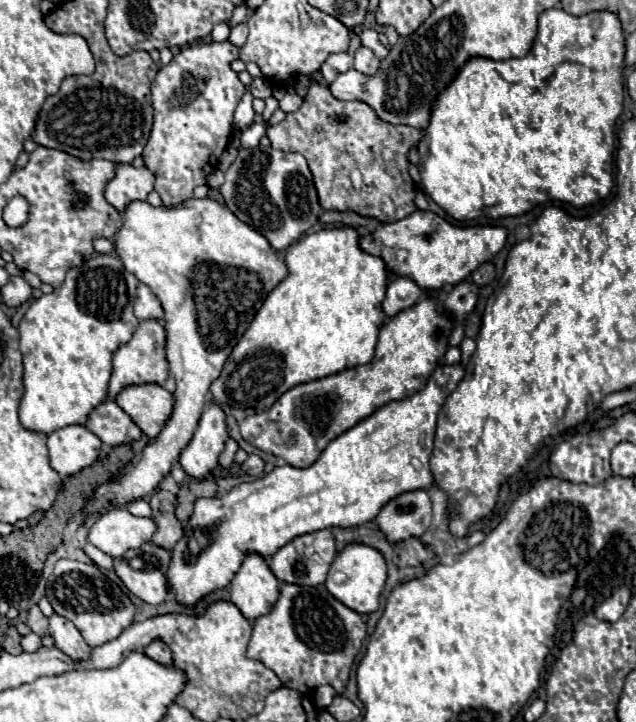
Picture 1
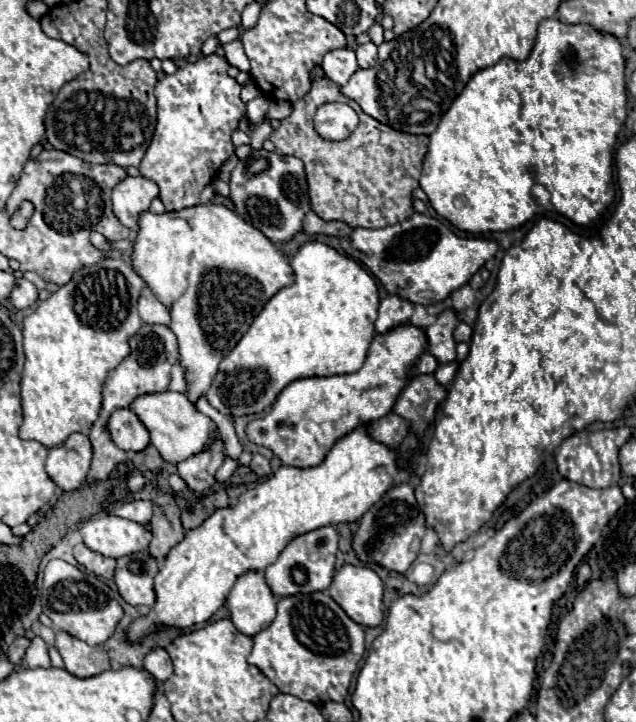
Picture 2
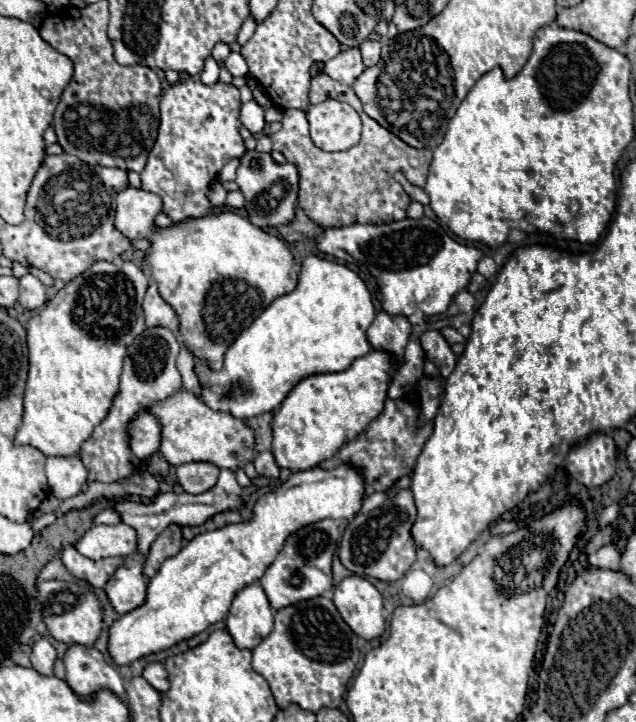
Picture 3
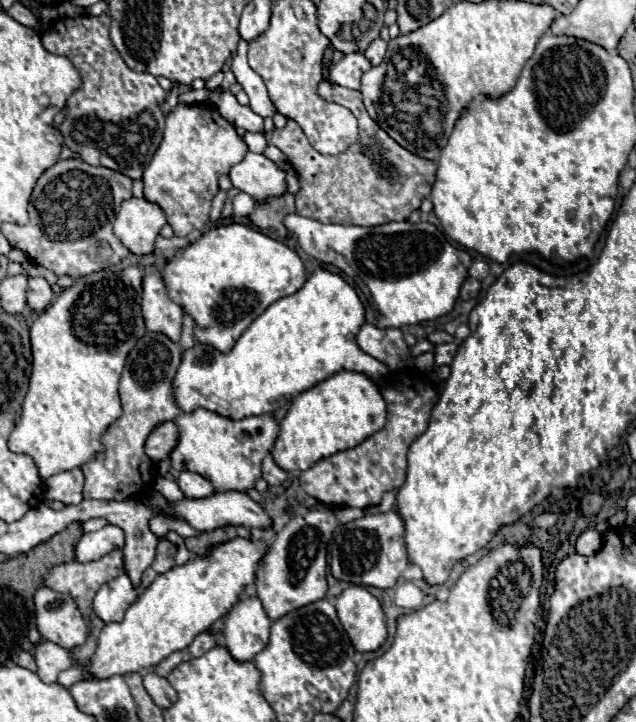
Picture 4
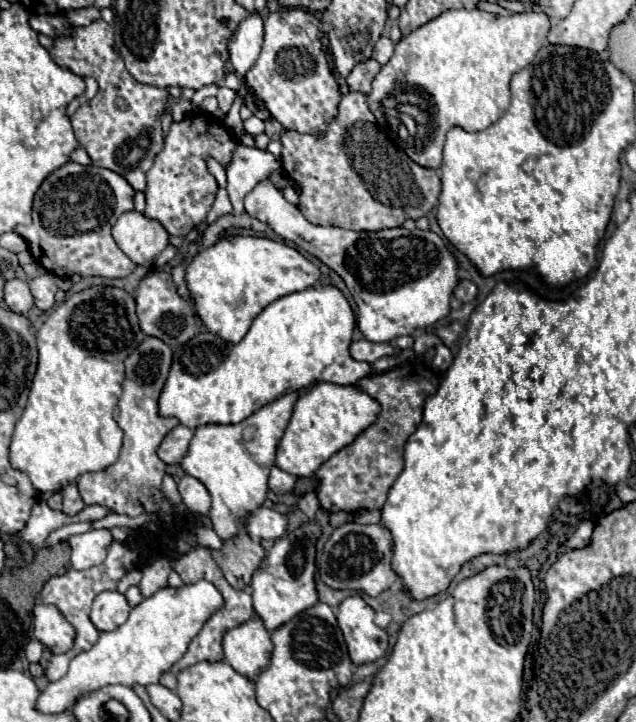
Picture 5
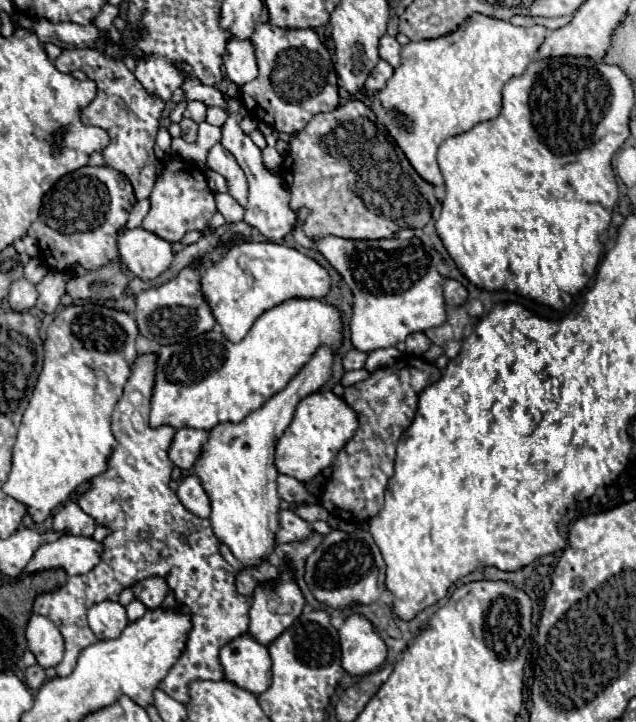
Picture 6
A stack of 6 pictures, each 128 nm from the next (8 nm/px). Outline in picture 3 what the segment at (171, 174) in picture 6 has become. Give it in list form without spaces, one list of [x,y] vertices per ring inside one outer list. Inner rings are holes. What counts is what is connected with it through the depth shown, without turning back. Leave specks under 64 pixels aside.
[[[188,78],[170,86],[162,94],[158,138],[140,178],[146,192],[154,192],[162,198],[164,212],[174,224],[212,212],[208,200],[210,184],[226,162],[240,158],[246,152],[244,140],[238,132],[242,126],[238,120],[238,108],[240,94],[232,84],[216,82],[214,86],[204,86],[202,82]]]

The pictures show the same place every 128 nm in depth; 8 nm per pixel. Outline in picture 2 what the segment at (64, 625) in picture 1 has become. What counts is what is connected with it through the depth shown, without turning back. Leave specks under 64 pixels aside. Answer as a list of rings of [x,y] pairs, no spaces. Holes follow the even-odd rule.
[[[56,632],[56,650],[66,664],[66,670],[78,678],[90,678],[110,670],[108,654],[102,646],[88,646],[66,632]]]

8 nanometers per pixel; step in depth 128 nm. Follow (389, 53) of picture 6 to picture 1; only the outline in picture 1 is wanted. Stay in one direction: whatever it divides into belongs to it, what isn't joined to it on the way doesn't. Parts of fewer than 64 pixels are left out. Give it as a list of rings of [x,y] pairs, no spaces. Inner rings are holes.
[[[366,46],[358,48],[354,54],[354,68],[362,74],[374,74],[374,68],[378,68],[378,58],[374,56],[374,52]]]

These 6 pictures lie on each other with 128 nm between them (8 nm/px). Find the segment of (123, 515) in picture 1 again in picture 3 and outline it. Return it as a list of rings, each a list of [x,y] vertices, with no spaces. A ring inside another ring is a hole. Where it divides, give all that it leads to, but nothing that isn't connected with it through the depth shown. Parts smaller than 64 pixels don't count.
[[[122,522],[116,526],[92,526],[76,542],[76,550],[90,560],[100,560],[106,556],[128,556],[136,550],[136,532]]]

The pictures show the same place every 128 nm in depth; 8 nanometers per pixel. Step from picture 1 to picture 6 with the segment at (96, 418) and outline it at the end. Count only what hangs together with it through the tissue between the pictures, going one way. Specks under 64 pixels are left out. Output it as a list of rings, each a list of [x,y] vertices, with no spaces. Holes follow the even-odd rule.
[[[180,428],[176,430],[176,436],[170,446],[170,460],[182,468],[182,470],[192,470],[194,464],[198,462],[204,444],[208,442],[208,432],[206,430],[194,430],[194,428]]]

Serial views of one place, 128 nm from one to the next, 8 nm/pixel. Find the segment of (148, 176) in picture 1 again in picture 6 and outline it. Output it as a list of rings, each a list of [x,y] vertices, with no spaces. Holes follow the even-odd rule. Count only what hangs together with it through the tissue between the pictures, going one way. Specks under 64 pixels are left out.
[[[134,228],[118,236],[118,250],[126,268],[144,282],[158,278],[174,260],[170,242],[142,228]]]

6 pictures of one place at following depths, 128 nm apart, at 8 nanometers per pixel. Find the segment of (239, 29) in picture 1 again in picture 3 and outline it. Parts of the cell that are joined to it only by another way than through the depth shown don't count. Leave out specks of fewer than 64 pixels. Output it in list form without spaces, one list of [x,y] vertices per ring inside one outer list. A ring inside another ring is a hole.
[[[230,52],[230,56],[226,58],[226,70],[236,78],[236,76],[244,76],[248,72],[248,66],[238,52]]]

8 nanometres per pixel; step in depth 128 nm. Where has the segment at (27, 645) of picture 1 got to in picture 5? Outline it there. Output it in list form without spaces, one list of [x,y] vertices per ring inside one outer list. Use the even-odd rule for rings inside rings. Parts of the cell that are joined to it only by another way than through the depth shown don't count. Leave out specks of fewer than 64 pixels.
[[[112,542],[110,548],[108,548],[106,560],[104,560],[100,566],[90,568],[90,570],[84,570],[84,572],[68,570],[66,574],[54,576],[54,578],[50,578],[50,580],[44,584],[44,588],[42,588],[40,596],[38,596],[38,602],[40,602],[40,604],[52,604],[52,606],[56,606],[58,612],[72,624],[72,628],[74,628],[74,632],[76,632],[74,646],[72,646],[68,652],[50,658],[50,666],[48,666],[48,670],[46,670],[48,680],[58,680],[58,678],[62,678],[62,676],[68,672],[70,660],[72,660],[76,654],[80,654],[80,652],[84,652],[84,650],[90,650],[90,648],[96,644],[100,632],[96,630],[90,618],[88,618],[90,606],[92,606],[94,598],[96,598],[100,592],[116,590],[118,580],[120,580],[126,572],[130,572],[132,568],[136,568],[136,548],[130,548],[126,542]]]

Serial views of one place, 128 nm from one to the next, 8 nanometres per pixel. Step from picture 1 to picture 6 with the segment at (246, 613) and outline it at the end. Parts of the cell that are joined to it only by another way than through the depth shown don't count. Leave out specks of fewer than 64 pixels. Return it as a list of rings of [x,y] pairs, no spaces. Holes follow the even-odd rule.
[[[248,634],[228,642],[220,650],[220,662],[224,668],[224,678],[232,680],[232,684],[236,684],[238,688],[260,694],[270,684],[272,662],[268,648],[258,644]]]

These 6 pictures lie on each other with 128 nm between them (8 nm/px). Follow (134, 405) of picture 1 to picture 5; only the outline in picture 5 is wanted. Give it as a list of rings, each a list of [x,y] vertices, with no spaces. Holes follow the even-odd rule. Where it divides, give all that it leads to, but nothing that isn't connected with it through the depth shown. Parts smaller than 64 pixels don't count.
[[[292,390],[268,402],[238,424],[206,424],[194,430],[188,454],[180,466],[186,474],[198,478],[208,488],[212,496],[208,518],[212,520],[214,532],[222,540],[240,534],[240,520],[244,520],[248,512],[256,512],[256,508],[264,506],[268,498],[268,472],[274,466],[276,446],[290,422],[296,398],[298,392]]]

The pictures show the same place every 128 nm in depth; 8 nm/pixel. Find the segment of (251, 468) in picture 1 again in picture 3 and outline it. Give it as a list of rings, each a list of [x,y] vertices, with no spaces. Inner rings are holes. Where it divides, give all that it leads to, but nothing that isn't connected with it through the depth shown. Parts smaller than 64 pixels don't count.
[[[260,452],[254,460],[254,466],[256,466],[256,472],[260,476],[266,476],[266,478],[278,478],[280,476],[280,468],[274,462],[272,452]]]

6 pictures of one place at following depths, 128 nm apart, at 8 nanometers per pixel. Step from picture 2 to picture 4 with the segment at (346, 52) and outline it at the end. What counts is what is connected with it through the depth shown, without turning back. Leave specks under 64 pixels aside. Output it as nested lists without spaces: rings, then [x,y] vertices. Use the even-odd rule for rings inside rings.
[[[348,54],[344,56],[338,64],[332,64],[330,68],[330,78],[344,86],[344,88],[352,88],[352,90],[360,90],[360,78],[362,74],[372,68],[372,64],[364,58],[364,54]]]

